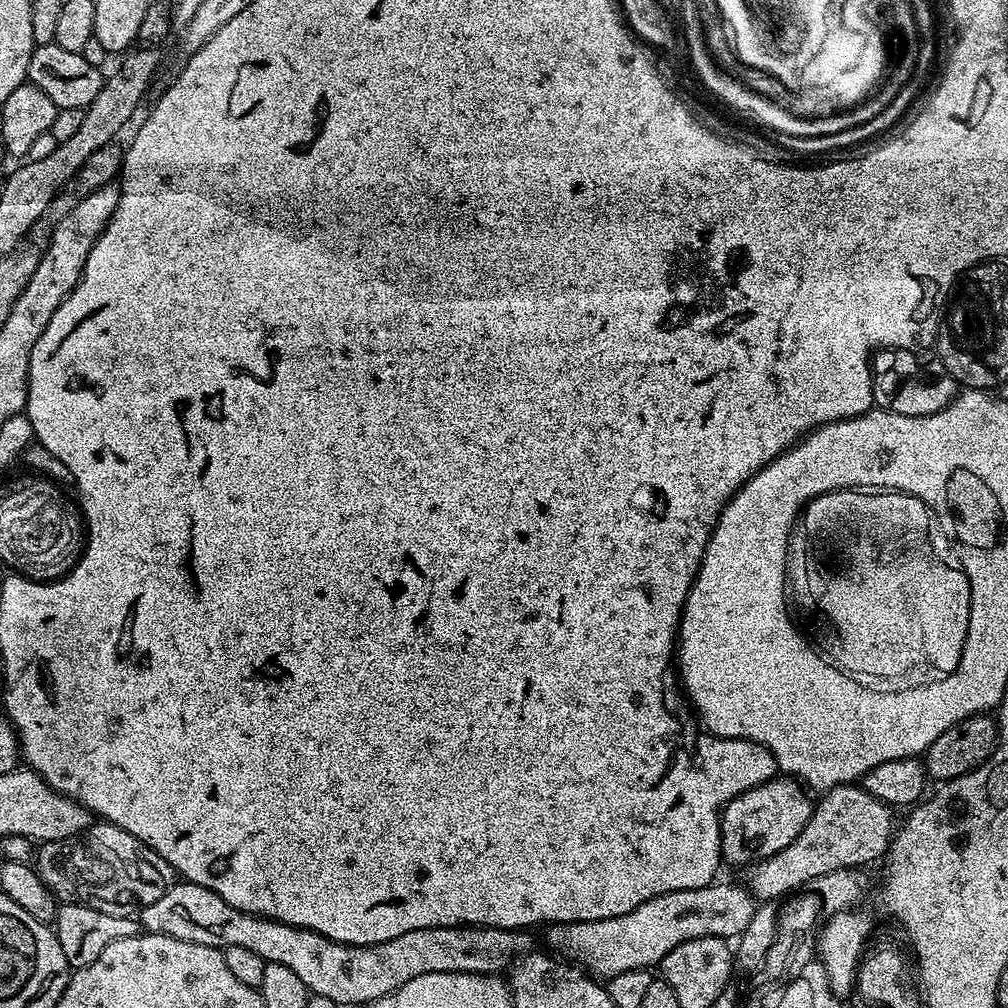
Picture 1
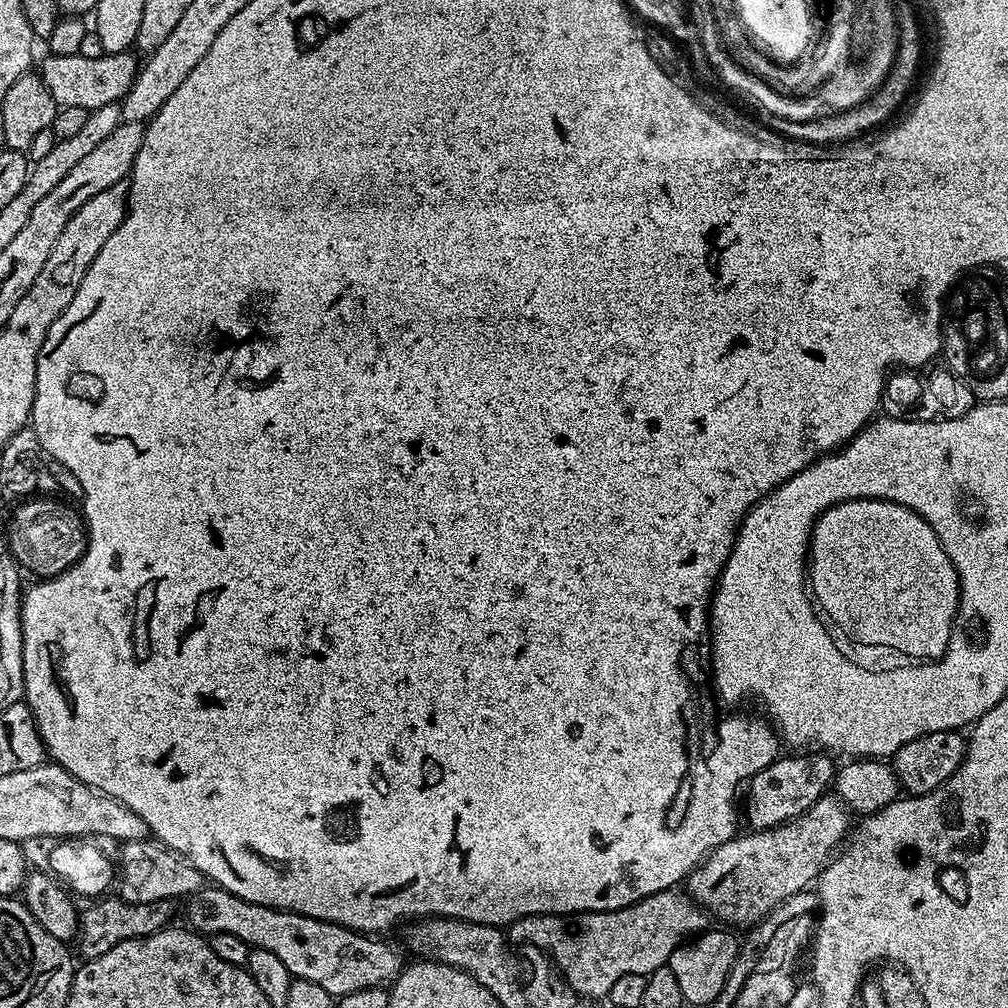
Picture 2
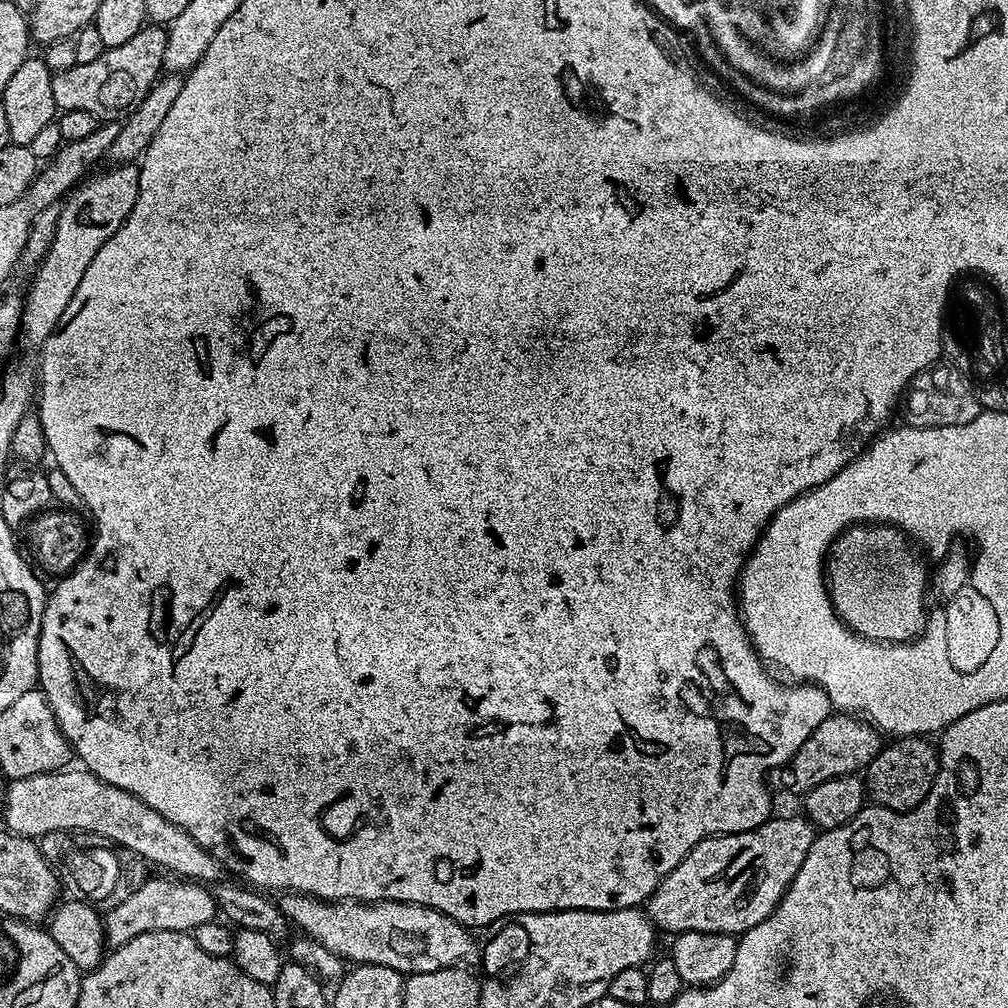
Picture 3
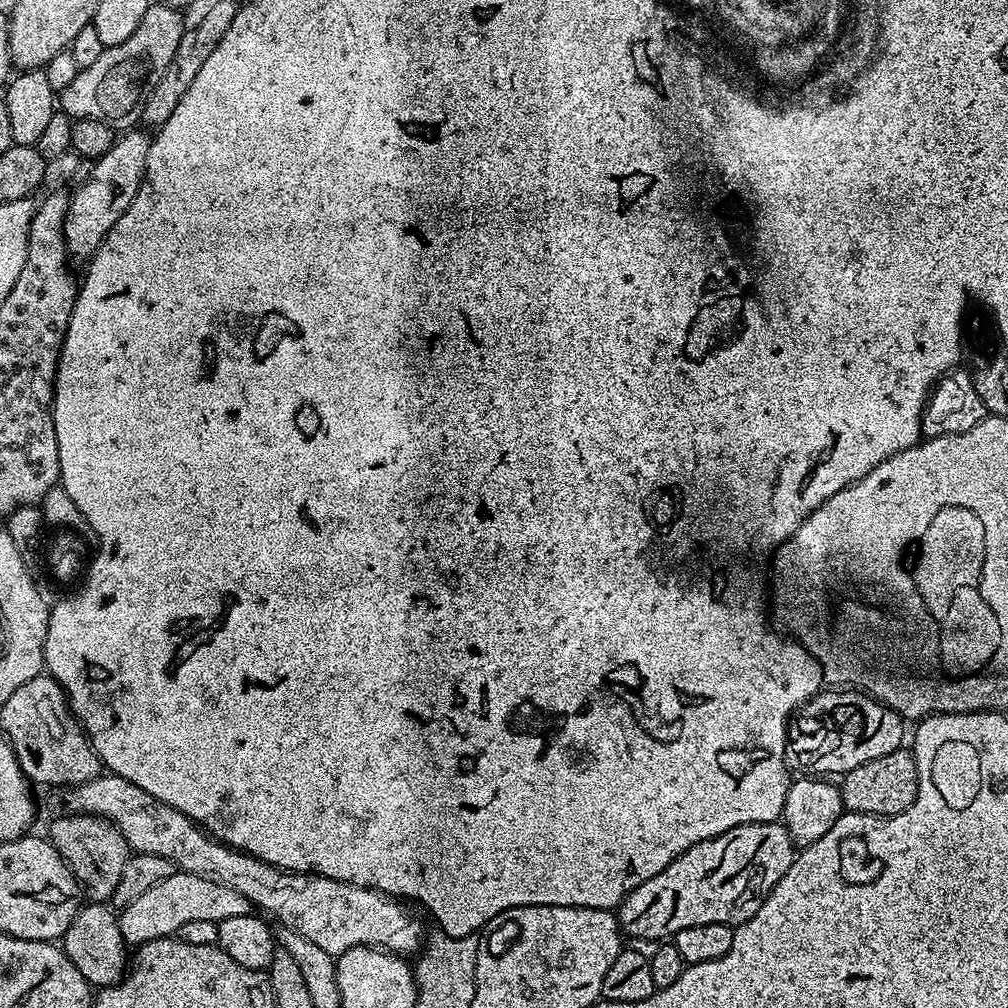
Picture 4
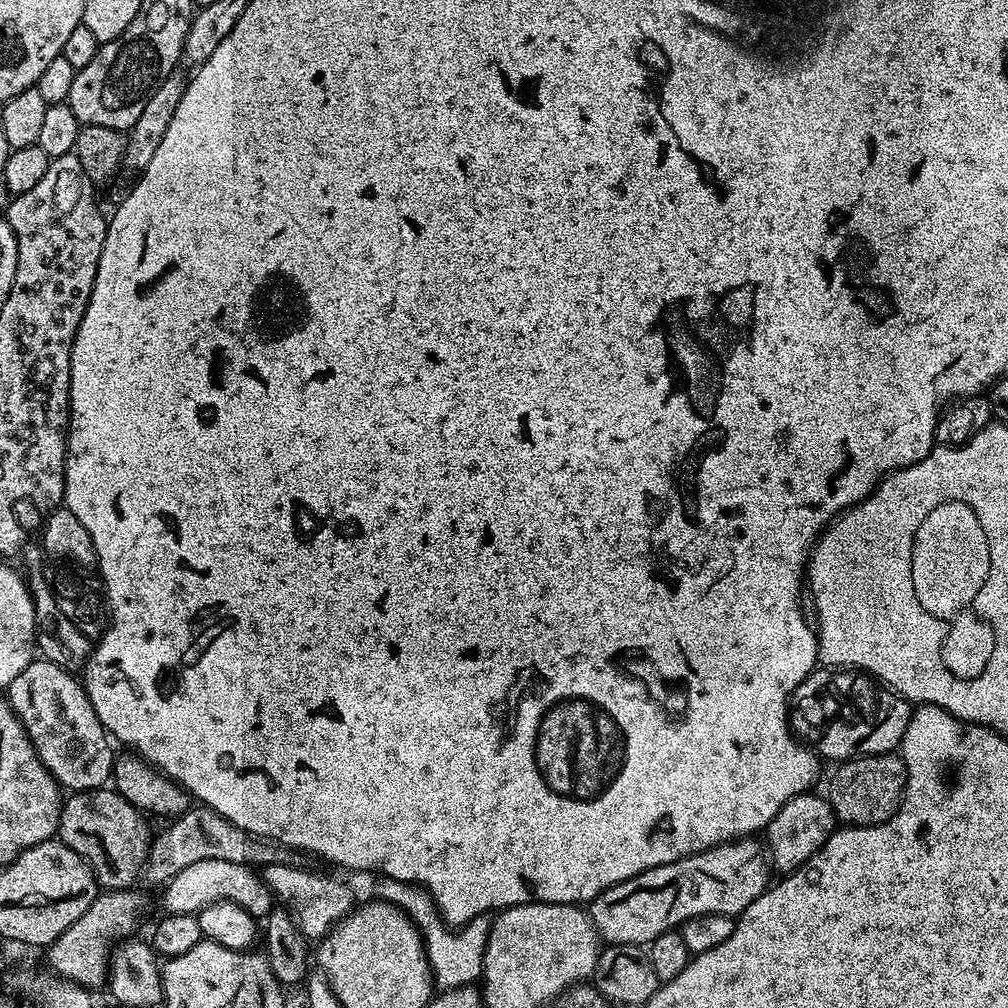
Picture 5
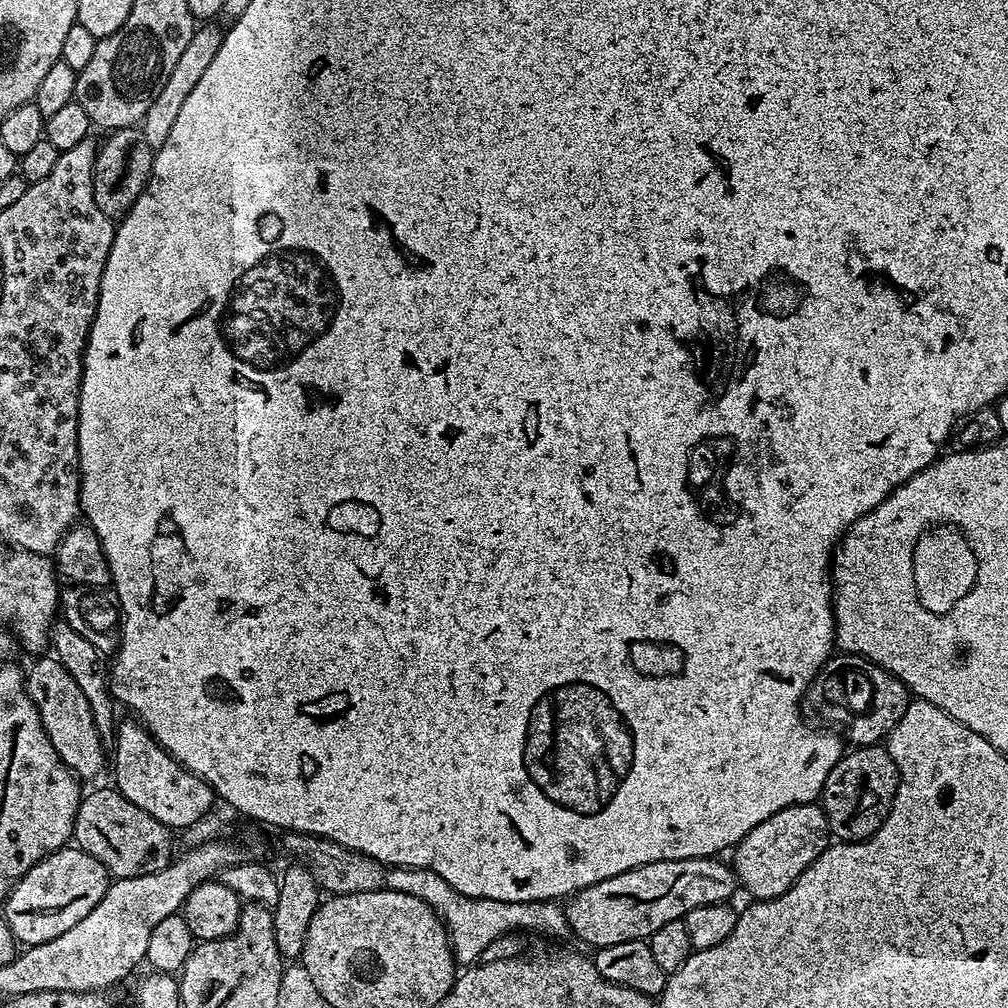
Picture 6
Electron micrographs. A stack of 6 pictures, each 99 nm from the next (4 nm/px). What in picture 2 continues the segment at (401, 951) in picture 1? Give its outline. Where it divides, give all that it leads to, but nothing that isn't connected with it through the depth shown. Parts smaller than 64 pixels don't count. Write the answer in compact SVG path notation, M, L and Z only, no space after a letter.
M205 886L193 896L187 897L186 904L188 904L189 920L187 923L195 931L207 934L209 937L214 934L235 934L237 938L242 938L242 942L248 944L249 949L270 950L270 954L275 954L284 963L286 970L290 970L293 978L315 982L317 986L322 986L322 990L326 990L326 994L334 998L364 992L367 988L384 988L391 985L406 964L406 960L400 957L399 950L391 948L384 938L373 938L363 932L343 928L341 924L315 920L297 912L285 912L270 906L251 904L230 894L225 888Z

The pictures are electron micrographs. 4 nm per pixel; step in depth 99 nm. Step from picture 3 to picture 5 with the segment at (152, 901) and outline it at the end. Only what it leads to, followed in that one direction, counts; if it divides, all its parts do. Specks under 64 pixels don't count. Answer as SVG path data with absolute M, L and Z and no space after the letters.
M206 858L202 862L194 862L194 866L186 866L182 874L175 876L163 885L164 912L177 916L178 914L198 914L206 906L214 902L229 900L251 916L267 917L273 911L274 897L266 886L263 875L255 867L238 862L222 862L222 858Z

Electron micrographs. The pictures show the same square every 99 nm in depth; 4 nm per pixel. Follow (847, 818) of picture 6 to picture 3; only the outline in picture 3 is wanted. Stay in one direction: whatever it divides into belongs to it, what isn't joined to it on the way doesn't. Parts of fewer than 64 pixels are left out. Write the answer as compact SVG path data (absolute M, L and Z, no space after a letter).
M923 735L902 736L898 742L881 747L880 752L868 763L866 792L881 808L895 812L909 812L917 808L930 794L938 767L938 748Z

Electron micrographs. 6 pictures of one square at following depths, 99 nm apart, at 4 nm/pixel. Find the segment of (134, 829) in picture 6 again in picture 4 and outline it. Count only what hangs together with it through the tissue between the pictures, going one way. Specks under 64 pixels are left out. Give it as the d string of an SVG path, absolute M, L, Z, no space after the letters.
M63 814L46 831L47 839L62 854L62 858L83 882L93 901L104 902L112 897L118 886L118 878L122 878L122 866L126 866L130 849L126 838L109 820L103 816L85 816L83 814Z

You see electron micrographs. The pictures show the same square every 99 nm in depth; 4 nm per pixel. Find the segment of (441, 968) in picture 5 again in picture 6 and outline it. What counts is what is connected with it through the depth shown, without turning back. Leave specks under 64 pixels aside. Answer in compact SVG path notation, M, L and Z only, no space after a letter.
M450 889L450 902L440 915L448 930L448 941L452 943L452 955L457 965L471 966L499 936L507 934L511 928L537 928L548 936L568 936L568 915L556 902L535 900L534 902L494 902L494 898L470 898Z

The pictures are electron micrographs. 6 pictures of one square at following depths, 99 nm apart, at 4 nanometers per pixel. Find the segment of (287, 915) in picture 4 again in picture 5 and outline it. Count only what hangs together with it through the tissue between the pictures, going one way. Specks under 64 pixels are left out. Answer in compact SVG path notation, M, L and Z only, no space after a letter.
M268 864L262 869L266 886L277 901L294 918L294 922L307 936L309 941L319 942L348 917L354 907L352 892L340 880L323 876L320 872L307 872L307 867L286 866L285 864Z

